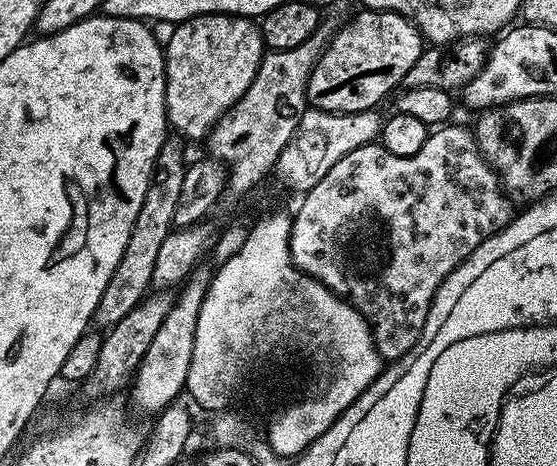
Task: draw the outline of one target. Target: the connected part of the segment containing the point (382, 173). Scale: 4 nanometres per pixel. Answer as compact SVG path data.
M445 124L434 129L429 139L423 144L423 148L419 148L419 152L415 152L415 156L410 158L395 156L387 152L380 144L355 148L355 152L343 156L343 160L339 160L339 164L335 164L335 168L331 168L331 172L327 172L327 176L323 176L323 180L319 180L319 184L315 184L315 188L311 188L308 194L300 199L301 207L295 210L289 237L289 251L293 257L293 265L309 277L316 278L332 294L337 294L338 297L348 300L356 307L356 310L373 327L373 341L377 343L377 350L385 360L400 360L416 347L419 335L425 331L425 321L433 303L433 294L445 282L446 276L461 262L467 260L469 254L475 252L483 244L485 238L496 234L511 221L510 199L502 193L497 175L482 158L481 151L477 149L476 137L470 131L468 134L463 127L453 125Z

